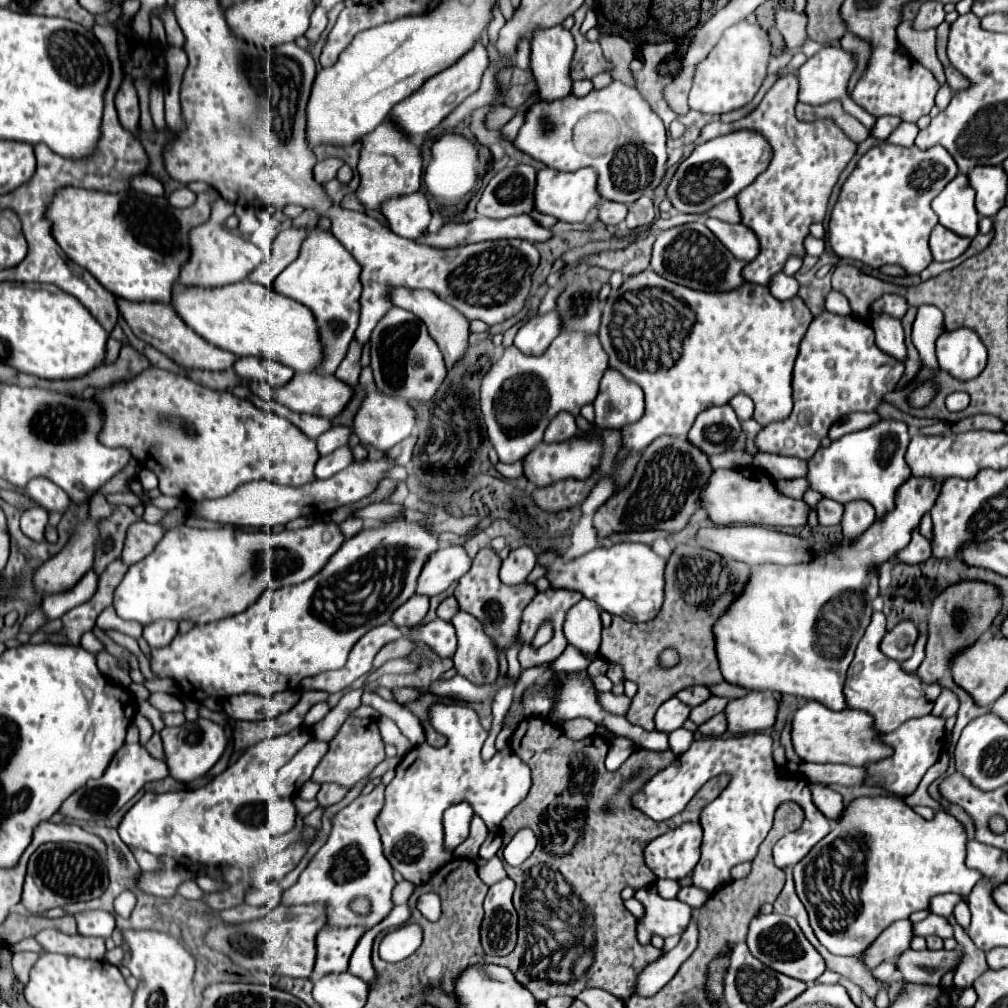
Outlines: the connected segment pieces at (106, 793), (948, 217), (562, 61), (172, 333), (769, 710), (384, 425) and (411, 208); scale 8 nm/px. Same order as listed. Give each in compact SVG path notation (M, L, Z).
M125 743L117 755L113 757L113 761L109 763L105 775L97 781L89 781L83 789L75 791L59 809L59 813L63 813L65 817L73 817L73 819L93 819L93 821L103 821L107 817L111 817L113 813L117 813L145 783L149 781L157 781L157 779L165 779L167 773L167 765L155 757L151 757L147 753L145 747L141 747L139 743Z
M959 173L931 203L933 211L939 215L939 223L961 237L975 237L979 233L975 211L975 191L969 185L967 175Z
M561 25L551 27L551 29L539 29L537 35L533 35L533 41L531 41L531 71L533 71L533 79L539 87L539 99L541 101L557 101L557 99L563 99L571 93L573 79L569 77L569 63L571 63L573 51L575 51L573 37Z
M117 299L119 313L131 327L131 331L143 339L145 343L153 345L157 351L167 355L171 361L183 367L193 367L193 369L229 369L235 363L235 355L223 349L213 347L205 339L201 339L195 331L191 331L173 311L171 305L161 305L161 303L129 303L127 299Z
M749 691L741 699L731 699L725 707L725 717L727 717L727 731L731 735L743 735L743 733L755 733L755 731L765 731L775 723L777 715L777 701L773 697L765 697L761 691Z
M365 367L361 371L359 385L363 387L365 397L363 397L361 405L359 405L359 411L357 411L355 421L353 421L355 435L361 439L361 443L369 443L369 445L377 447L379 451L387 453L393 445L397 445L399 441L407 439L413 433L417 413L415 413L415 409L405 399L397 399L393 395L385 395L383 391L379 391L377 385L375 385L375 381L373 381L371 367Z
M423 193L405 195L399 199L391 199L381 207L385 219L389 219L389 229L405 239L417 241L427 233L431 211L427 197Z

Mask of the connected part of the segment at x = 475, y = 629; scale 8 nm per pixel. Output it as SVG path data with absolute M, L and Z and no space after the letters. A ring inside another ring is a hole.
M459 611L451 625L457 633L457 651L453 655L457 673L475 685L493 685L499 675L497 649L483 633L481 623L473 615Z

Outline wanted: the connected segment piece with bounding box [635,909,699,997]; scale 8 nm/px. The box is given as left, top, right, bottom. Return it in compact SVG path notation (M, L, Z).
M697 909L693 911L693 919L689 921L689 927L685 929L685 933L681 933L681 941L675 949L667 951L663 957L659 957L657 961L653 961L643 973L641 977L637 979L637 995L643 995L643 997L651 997L655 995L657 991L661 991L669 979L677 973L679 965L695 951L697 947L697 937L699 937L699 931L697 931Z

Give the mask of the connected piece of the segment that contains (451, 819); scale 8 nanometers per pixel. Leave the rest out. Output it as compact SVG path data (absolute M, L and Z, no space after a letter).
M465 801L445 811L445 849L447 851L453 851L457 845L461 845L467 839L471 817L473 817L473 809Z

